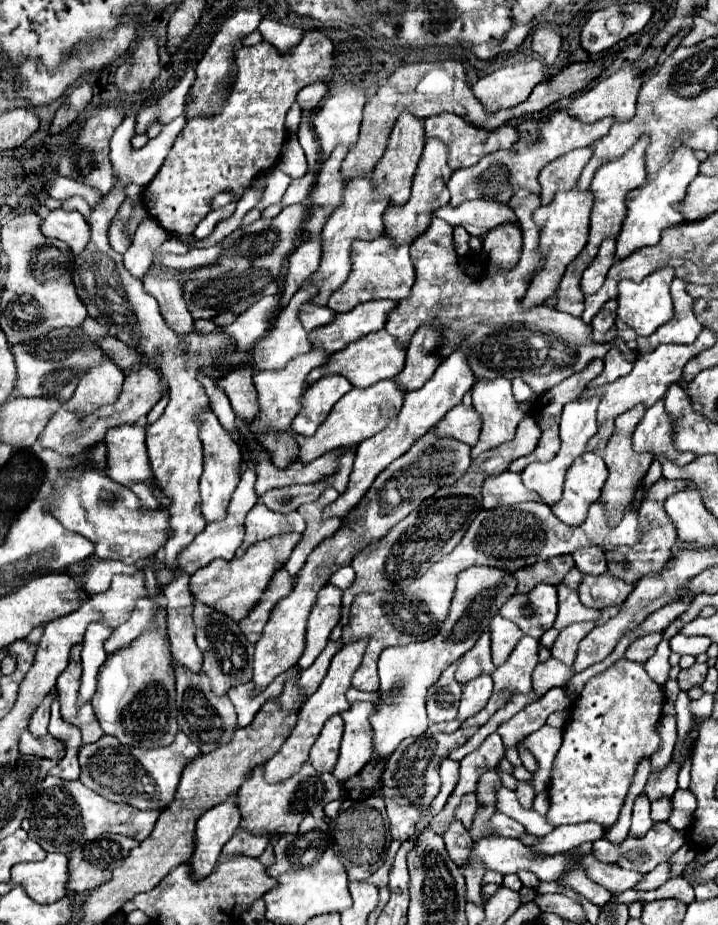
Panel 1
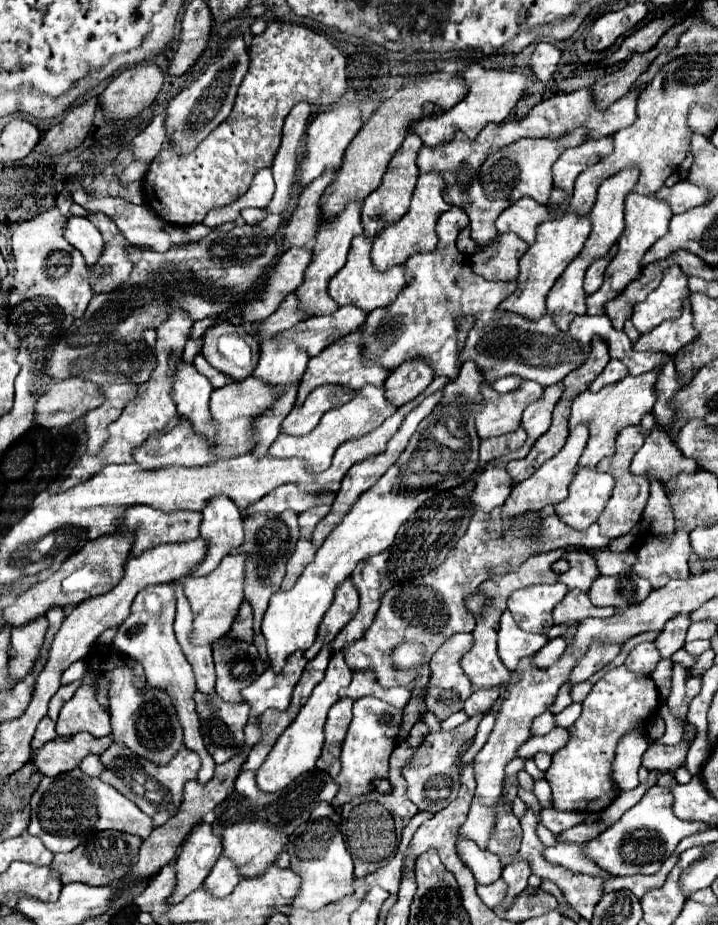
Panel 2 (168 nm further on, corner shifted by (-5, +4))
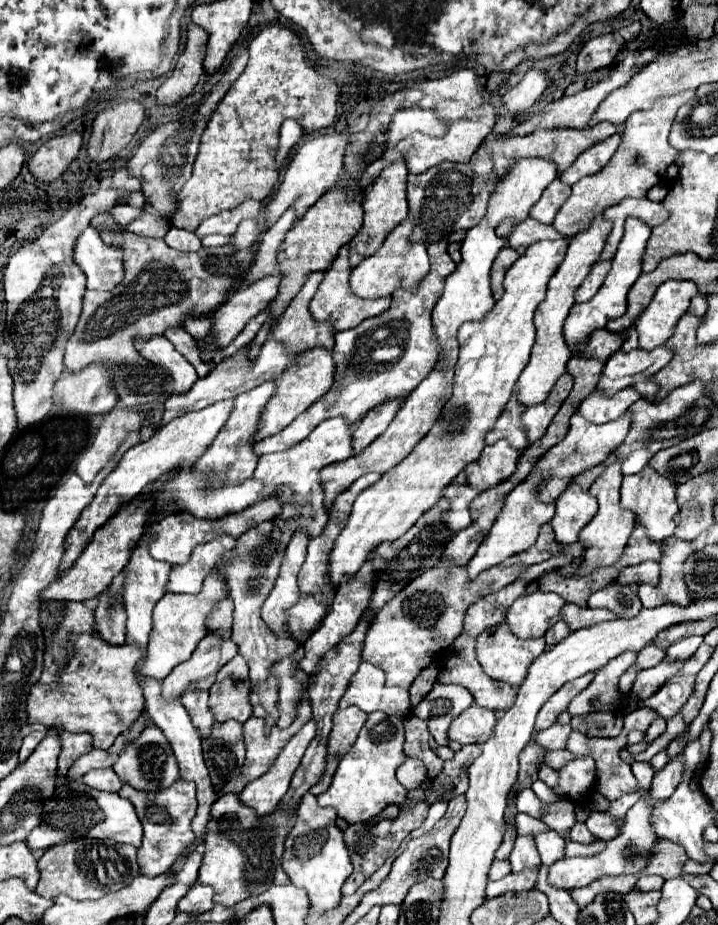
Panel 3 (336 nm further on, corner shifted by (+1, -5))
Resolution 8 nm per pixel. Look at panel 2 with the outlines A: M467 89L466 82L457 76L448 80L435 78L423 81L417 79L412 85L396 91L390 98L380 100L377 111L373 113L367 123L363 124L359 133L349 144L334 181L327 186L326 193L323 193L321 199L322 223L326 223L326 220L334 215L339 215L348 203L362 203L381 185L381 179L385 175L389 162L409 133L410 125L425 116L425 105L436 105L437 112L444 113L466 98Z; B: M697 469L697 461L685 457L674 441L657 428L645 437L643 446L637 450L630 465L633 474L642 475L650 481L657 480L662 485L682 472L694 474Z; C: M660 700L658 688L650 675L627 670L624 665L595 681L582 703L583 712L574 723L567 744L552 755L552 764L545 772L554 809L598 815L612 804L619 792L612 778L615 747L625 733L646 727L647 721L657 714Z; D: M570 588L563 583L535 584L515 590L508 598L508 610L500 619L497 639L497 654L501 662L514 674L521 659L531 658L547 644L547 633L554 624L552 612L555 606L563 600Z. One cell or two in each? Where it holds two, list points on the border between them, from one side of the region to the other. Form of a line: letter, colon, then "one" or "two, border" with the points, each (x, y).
A: one
B: one
C: one
D: two, border (508, 609), (514, 621), (526, 631), (546, 633)

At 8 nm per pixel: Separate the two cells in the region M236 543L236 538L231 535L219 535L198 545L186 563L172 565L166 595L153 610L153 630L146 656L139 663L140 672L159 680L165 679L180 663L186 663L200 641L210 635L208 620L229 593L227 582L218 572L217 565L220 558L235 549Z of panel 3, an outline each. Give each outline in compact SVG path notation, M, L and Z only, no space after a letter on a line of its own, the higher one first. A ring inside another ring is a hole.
M225 534L198 545L186 563L172 565L167 592L196 594L202 591L204 579L217 569L220 558L235 549L236 543L235 537Z
M217 569L204 579L202 591L196 594L168 593L163 596L153 610L153 630L148 641L146 656L138 669L145 675L163 680L180 663L186 663L197 650L200 641L210 635L208 620L212 612L228 597L229 589L224 576Z

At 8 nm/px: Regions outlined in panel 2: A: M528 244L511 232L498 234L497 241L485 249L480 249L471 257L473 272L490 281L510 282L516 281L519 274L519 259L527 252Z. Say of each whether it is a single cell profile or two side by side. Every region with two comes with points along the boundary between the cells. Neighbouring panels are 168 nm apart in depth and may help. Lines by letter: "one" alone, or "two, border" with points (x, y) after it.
A: one

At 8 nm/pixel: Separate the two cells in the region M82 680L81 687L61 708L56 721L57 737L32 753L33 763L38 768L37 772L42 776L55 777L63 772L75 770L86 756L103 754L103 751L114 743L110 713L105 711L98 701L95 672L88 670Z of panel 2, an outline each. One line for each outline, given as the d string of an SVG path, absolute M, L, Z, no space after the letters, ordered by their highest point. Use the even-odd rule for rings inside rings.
M88 670L82 680L81 687L61 708L56 733L61 737L74 736L79 732L87 732L95 738L112 735L110 713L98 701L95 672Z
M87 732L70 737L55 737L32 753L32 759L42 776L55 777L75 770L89 755L100 755L114 743L112 735L95 738Z

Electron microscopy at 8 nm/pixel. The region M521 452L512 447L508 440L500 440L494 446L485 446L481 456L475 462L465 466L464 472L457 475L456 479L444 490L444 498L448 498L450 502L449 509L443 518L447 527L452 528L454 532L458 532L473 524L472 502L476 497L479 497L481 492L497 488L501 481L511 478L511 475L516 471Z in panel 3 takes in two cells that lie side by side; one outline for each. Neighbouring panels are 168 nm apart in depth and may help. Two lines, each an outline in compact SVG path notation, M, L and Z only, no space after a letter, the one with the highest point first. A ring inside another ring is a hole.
M500 440L494 446L485 446L475 462L465 466L467 482L478 490L497 488L501 481L515 473L522 451L512 447L508 440Z
M462 472L444 490L444 498L448 498L450 506L444 514L444 522L452 531L458 532L467 529L473 524L472 502L479 497L481 490L469 485L467 477Z

